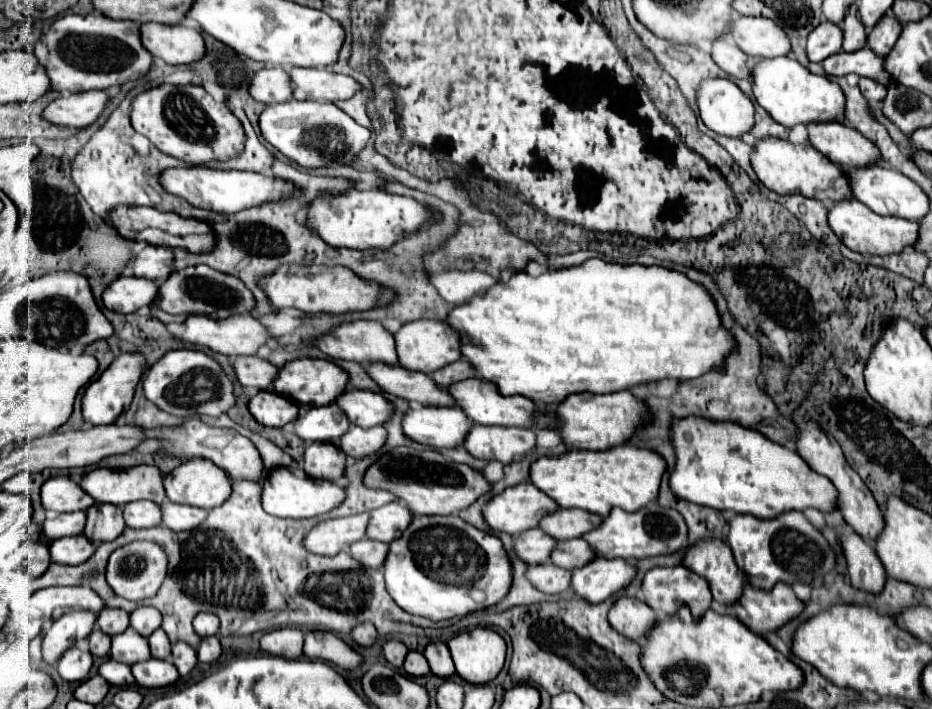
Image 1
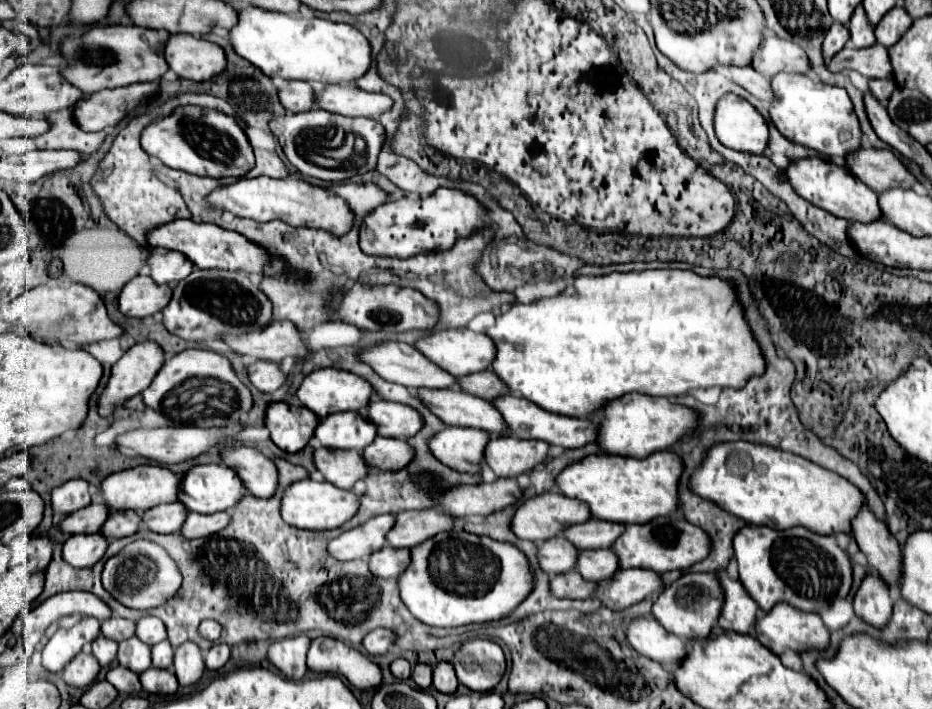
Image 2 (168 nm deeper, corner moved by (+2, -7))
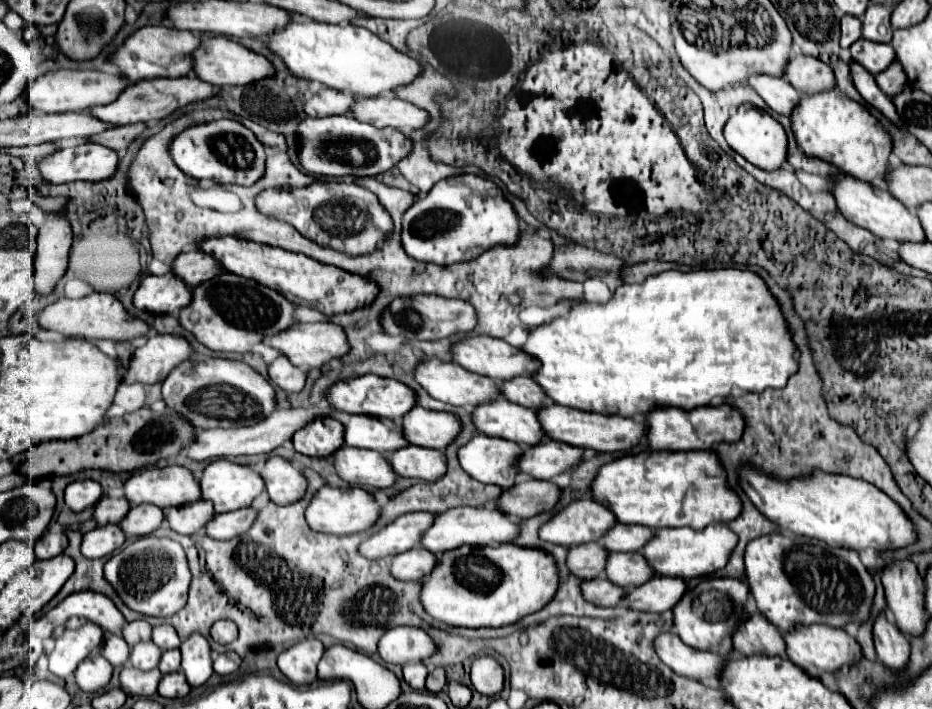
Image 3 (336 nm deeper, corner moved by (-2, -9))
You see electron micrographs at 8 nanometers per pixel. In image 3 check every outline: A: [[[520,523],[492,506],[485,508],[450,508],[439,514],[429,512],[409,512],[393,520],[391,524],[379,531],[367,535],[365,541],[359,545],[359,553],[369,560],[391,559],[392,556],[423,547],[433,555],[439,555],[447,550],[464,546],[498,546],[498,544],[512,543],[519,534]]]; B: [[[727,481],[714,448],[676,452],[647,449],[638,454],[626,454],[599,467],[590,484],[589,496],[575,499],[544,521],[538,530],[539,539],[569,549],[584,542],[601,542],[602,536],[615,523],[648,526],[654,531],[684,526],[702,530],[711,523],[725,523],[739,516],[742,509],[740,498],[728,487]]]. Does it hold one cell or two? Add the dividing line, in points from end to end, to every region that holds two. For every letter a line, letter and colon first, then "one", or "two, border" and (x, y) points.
A: two, border (434, 515), (432, 522), (420, 534), (420, 546)
B: two, border (589, 496), (606, 507), (618, 522)

